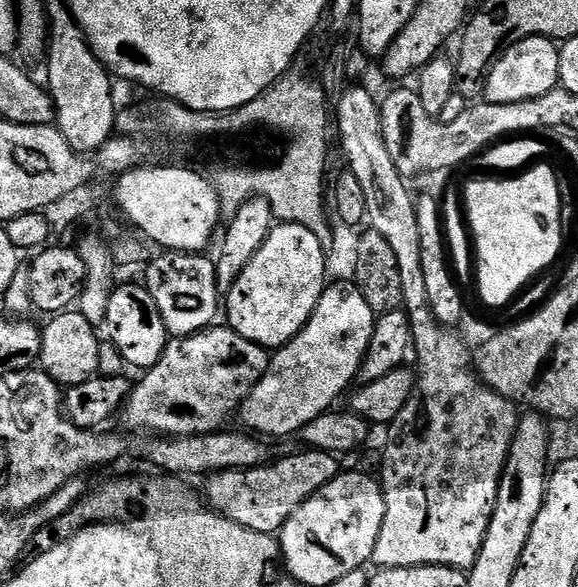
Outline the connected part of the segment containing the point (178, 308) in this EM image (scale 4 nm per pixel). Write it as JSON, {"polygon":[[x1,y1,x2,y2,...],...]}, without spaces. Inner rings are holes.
{"polygon":[[177,252,159,253,159,258,145,267,146,290,156,300,160,316,164,316,167,335,175,338,187,338,189,334,198,334,215,325,220,314,220,291,214,263,209,262,205,253,179,254]]}

